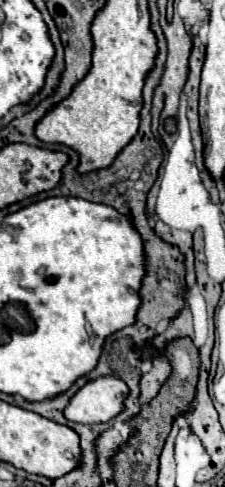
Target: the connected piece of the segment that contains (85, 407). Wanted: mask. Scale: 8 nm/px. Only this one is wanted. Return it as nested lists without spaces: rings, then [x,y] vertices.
[[[104,376],[86,384],[68,404],[64,416],[70,422],[100,424],[110,422],[124,410],[124,400],[130,388],[120,378]]]

